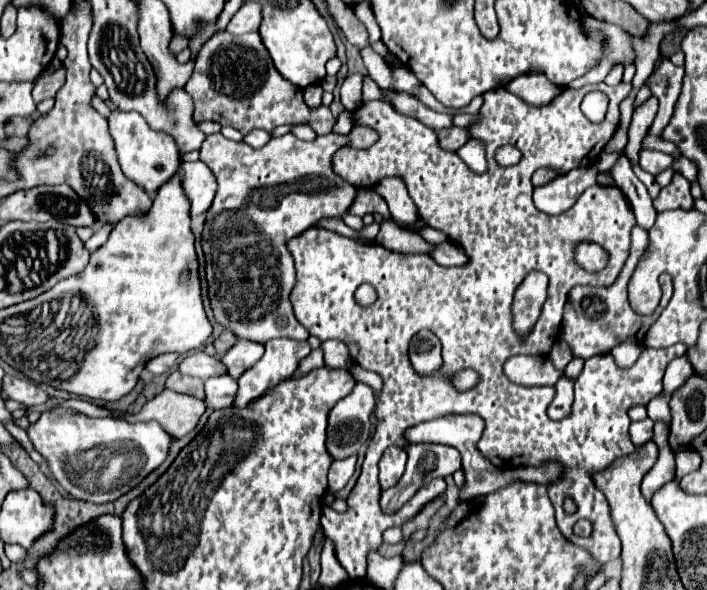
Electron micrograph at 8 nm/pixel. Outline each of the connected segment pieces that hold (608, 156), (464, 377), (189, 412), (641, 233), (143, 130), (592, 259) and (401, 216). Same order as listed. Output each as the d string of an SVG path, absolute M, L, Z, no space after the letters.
M622 149L622 151L614 151L614 153L602 153L602 155L600 155L600 159L598 159L600 163L596 163L596 165L598 165L598 169L600 169L600 171L606 171L606 169L614 167L622 153L624 153L624 149Z
M466 371L466 373L456 373L452 377L452 385L458 389L458 391L468 391L472 387L476 387L476 383L480 381L478 373L472 373L472 371Z
M164 389L152 401L148 401L142 411L136 414L126 413L121 416L125 421L158 421L170 435L184 437L188 435L202 413L206 411L206 403L184 393L176 393Z
M634 227L632 229L632 249L630 249L630 257L624 265L624 271L620 275L620 279L616 279L616 283L610 289L596 289L596 287L574 287L568 295L566 307L564 307L564 319L560 323L560 337L572 347L572 353L576 357L582 359L590 359L594 355L602 355L608 353L612 347L626 343L626 341L634 341L636 345L644 341L646 331L650 329L650 325L658 319L658 315L662 313L662 309L668 305L670 297L672 297L672 279L670 275L665 274L660 277L662 286L662 301L656 307L656 311L652 315L640 315L634 313L630 303L628 303L628 281L639 262L644 255L644 251L648 249L648 231L644 231L642 227Z
M116 109L110 119L110 135L116 143L116 153L120 167L128 179L140 183L144 189L148 189L148 195L156 195L162 183L166 183L180 167L180 151L176 147L176 141L172 135L164 131L154 131L148 127L144 117L140 113L122 113Z
M580 243L576 247L576 261L588 271L600 271L606 265L606 253L594 243Z
M382 179L374 185L374 191L388 203L390 215L400 223L414 223L418 219L418 207L410 199L400 179Z

